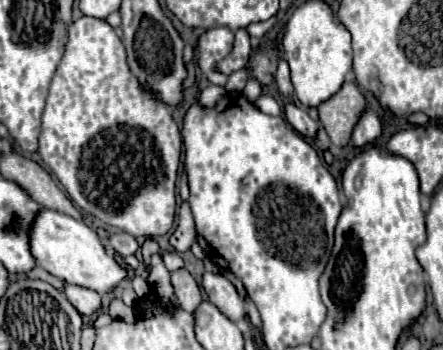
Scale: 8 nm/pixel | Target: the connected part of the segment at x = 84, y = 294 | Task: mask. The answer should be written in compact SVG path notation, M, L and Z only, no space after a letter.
M64 284L62 292L80 314L90 316L100 308L100 294L90 288L82 288L76 284Z

